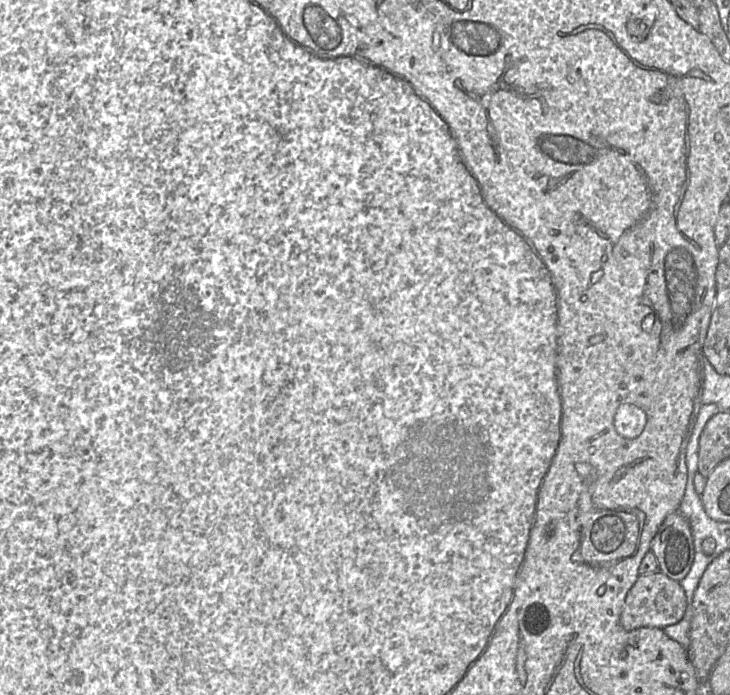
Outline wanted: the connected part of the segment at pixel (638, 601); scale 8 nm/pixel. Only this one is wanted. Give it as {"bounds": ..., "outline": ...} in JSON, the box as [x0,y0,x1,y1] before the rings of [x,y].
{"bounds":[620,570,687,631],"outline":[[[659,570],[639,575],[632,588],[628,591],[622,612],[620,625],[626,631],[641,627],[664,628],[679,622],[686,611],[687,598],[679,581],[673,580]]]}

